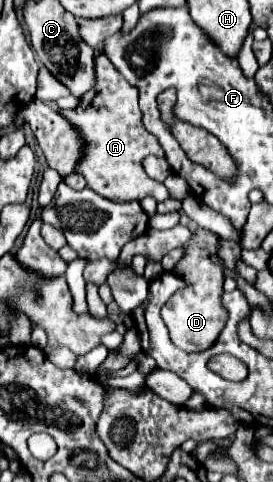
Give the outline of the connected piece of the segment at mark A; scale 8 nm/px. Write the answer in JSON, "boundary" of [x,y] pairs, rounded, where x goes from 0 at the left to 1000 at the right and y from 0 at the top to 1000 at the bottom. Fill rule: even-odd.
{"boundary":[[[352,102],[352,180],[300,197],[278,226],[227,230],[227,239],[264,251],[278,276],[308,293],[278,359],[315,367],[337,396],[410,417],[513,417],[535,405],[557,405],[586,421],[623,411],[604,384],[549,371],[520,342],[542,322],[601,326],[601,313],[571,284],[527,268],[498,180],[469,176],[469,168],[425,151],[418,135],[366,102]]]}

